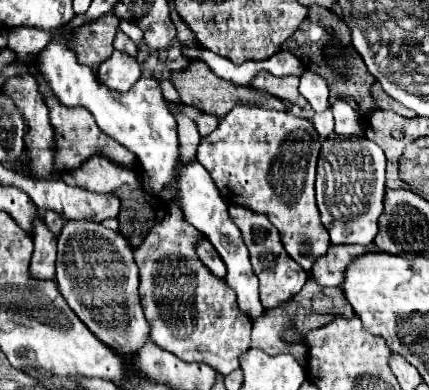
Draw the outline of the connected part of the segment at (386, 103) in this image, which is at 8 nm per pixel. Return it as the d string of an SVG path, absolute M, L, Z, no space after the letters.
M385 96L385 98L379 98L379 100L377 100L377 104L379 104L379 108L383 108L383 110L393 110L393 112L397 112L397 114L401 114L401 116L407 116L407 118L411 118L411 116L413 116L413 112L411 112L409 108L401 106L399 102L391 100L389 96Z

